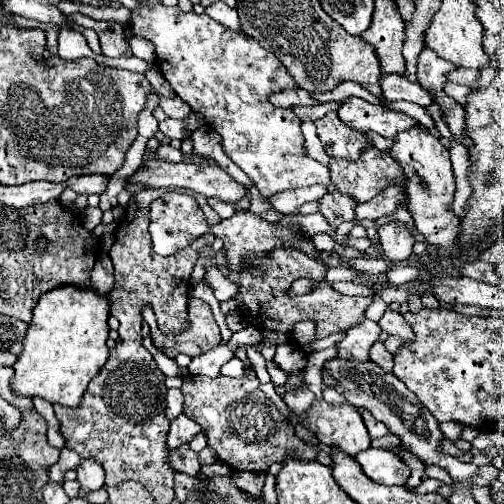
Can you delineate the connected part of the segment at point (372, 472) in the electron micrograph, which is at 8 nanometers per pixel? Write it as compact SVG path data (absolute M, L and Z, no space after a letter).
M366 449L356 455L362 471L382 485L406 485L410 477L410 467L394 453L386 449Z

